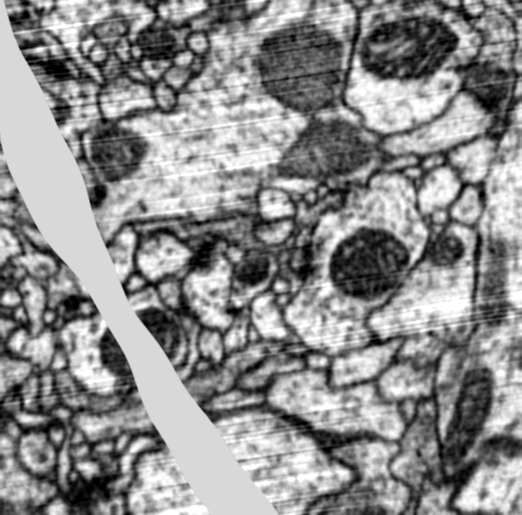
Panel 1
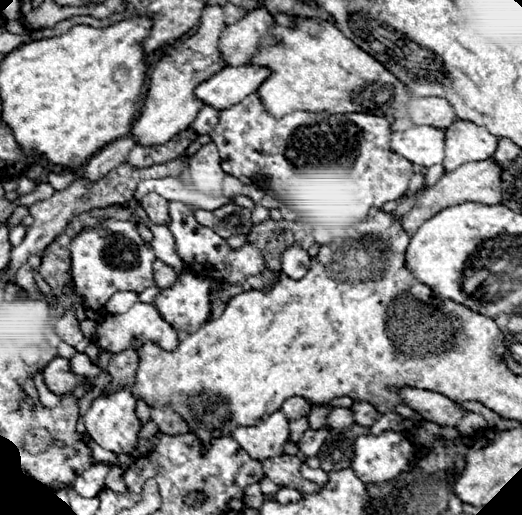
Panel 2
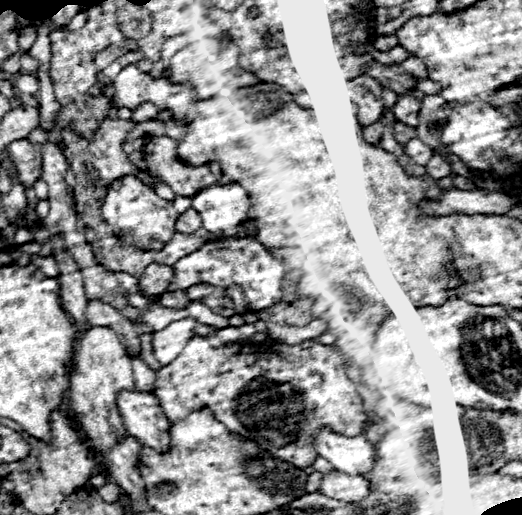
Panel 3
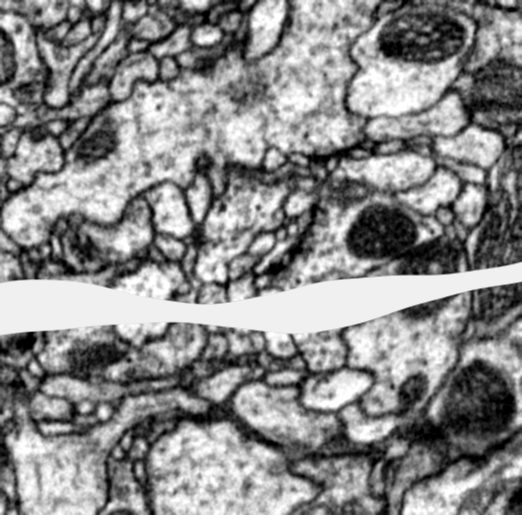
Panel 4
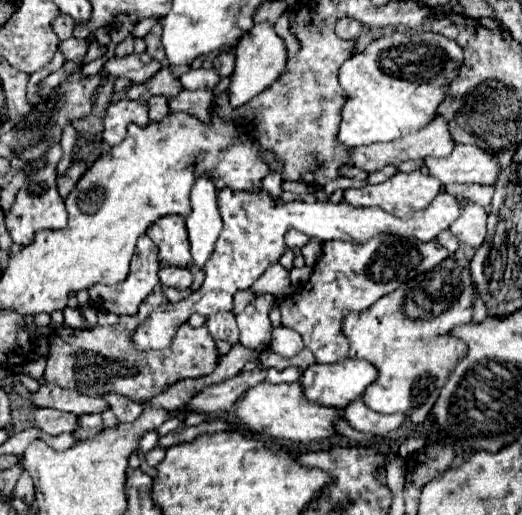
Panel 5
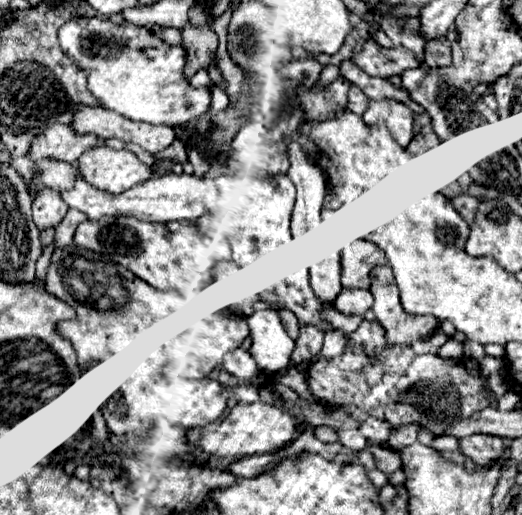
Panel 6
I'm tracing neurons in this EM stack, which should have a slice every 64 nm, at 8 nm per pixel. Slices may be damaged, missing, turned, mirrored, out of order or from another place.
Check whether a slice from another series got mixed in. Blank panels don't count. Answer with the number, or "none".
none

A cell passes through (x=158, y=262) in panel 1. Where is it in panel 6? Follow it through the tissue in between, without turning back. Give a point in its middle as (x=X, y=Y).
(x=358, y=257)

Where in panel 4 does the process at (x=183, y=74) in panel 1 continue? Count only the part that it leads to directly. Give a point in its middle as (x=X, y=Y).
(x=180, y=40)

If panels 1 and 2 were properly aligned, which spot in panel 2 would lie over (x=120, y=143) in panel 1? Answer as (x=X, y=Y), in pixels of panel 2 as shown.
(x=230, y=408)

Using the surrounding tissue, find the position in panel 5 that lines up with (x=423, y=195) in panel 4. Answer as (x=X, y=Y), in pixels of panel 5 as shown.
(x=428, y=217)

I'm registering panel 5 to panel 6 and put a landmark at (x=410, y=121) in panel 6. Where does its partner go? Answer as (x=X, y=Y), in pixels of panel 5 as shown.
(x=101, y=124)

